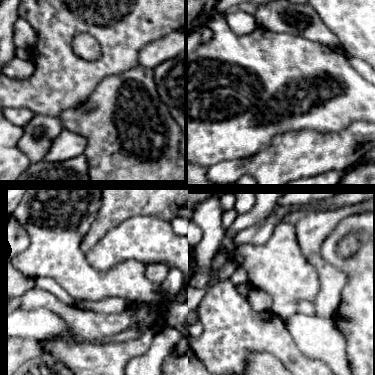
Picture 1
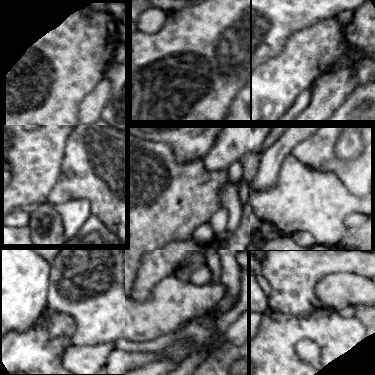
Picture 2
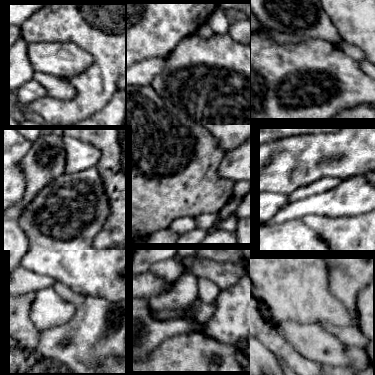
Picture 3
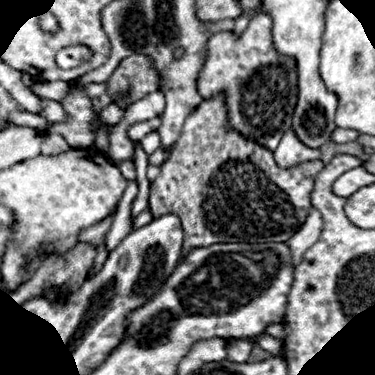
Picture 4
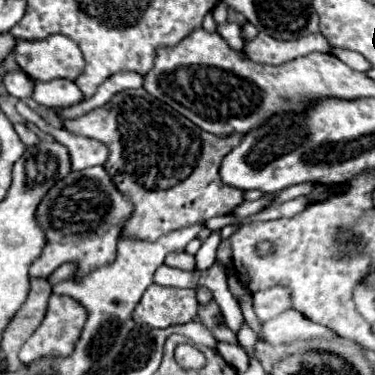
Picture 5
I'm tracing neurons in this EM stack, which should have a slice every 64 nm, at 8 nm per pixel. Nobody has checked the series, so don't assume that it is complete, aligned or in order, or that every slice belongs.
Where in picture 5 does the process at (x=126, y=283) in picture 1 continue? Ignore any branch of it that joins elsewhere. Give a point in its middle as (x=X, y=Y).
(x=83, y=215)

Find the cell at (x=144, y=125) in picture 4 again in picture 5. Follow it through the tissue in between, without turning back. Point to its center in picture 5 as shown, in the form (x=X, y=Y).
(x=179, y=260)

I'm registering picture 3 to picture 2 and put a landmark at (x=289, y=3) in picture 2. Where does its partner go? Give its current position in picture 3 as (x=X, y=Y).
(x=373, y=86)

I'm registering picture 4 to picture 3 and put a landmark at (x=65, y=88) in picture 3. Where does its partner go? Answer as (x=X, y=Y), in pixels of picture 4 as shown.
(x=353, y=187)

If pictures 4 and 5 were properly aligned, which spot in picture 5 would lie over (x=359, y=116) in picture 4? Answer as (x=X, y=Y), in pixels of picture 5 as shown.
(x=3, y=137)

